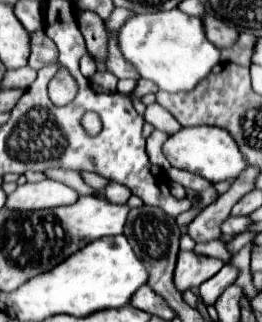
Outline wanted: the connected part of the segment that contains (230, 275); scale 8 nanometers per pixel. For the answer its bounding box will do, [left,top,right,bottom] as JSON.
[198,264,238,306]

